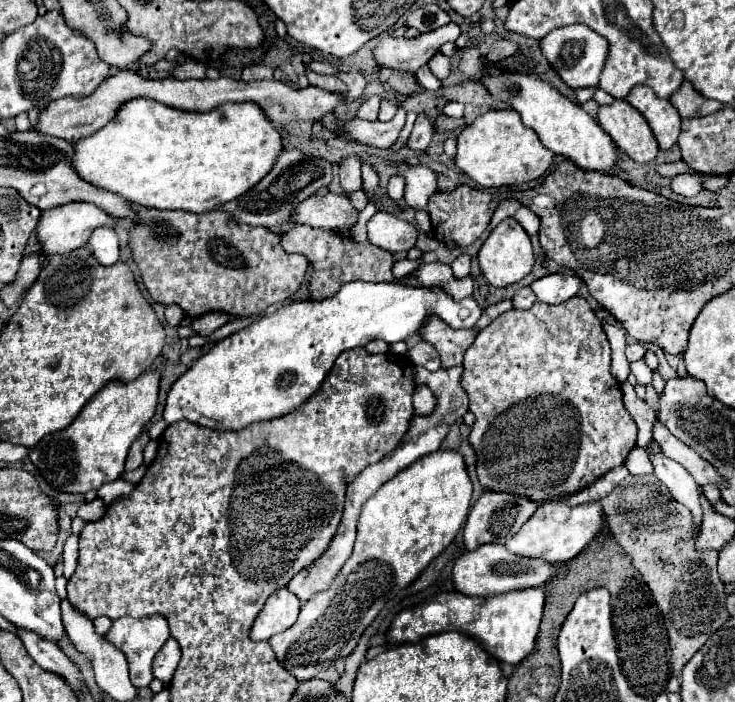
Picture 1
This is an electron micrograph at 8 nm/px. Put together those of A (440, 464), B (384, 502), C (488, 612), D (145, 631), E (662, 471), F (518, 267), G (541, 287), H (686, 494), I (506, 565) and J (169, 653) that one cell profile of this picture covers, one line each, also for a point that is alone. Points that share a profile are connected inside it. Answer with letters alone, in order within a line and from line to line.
A B
C
D
E H
F
G
I
J

